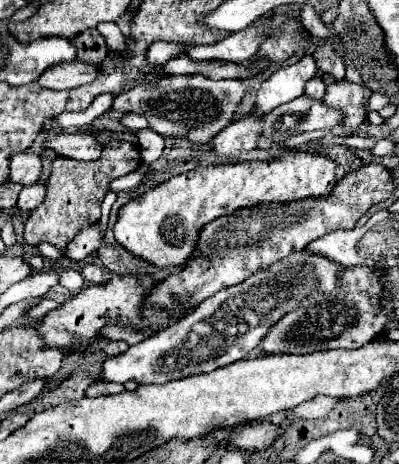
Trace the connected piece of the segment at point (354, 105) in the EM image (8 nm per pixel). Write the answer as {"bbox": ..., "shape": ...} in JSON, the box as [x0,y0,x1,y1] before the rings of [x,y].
{"bbox":[322,79,366,135],"shape":[[[346,79],[328,85],[322,103],[328,105],[330,109],[338,109],[344,115],[342,127],[346,129],[348,135],[352,135],[358,129],[358,125],[362,125],[366,119],[364,87],[348,83]]]}

